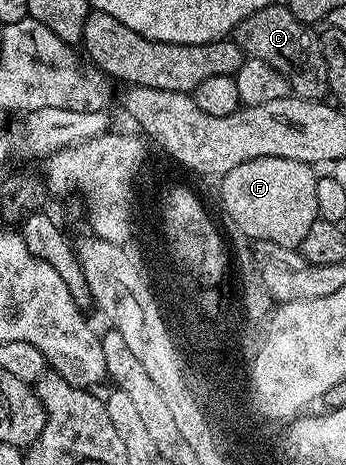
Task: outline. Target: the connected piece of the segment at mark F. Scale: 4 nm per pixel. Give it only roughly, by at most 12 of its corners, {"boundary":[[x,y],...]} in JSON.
{"boundary":[[256,157],[221,176],[226,215],[259,243],[301,248],[315,168]]}

